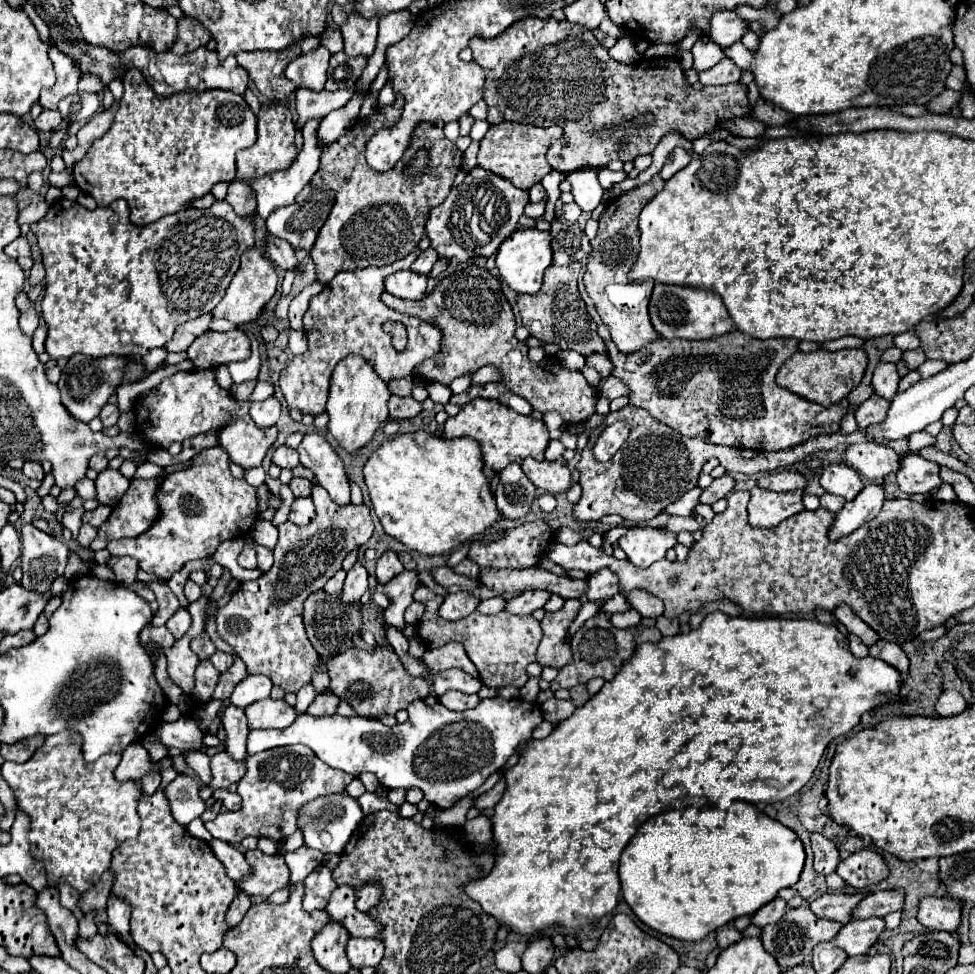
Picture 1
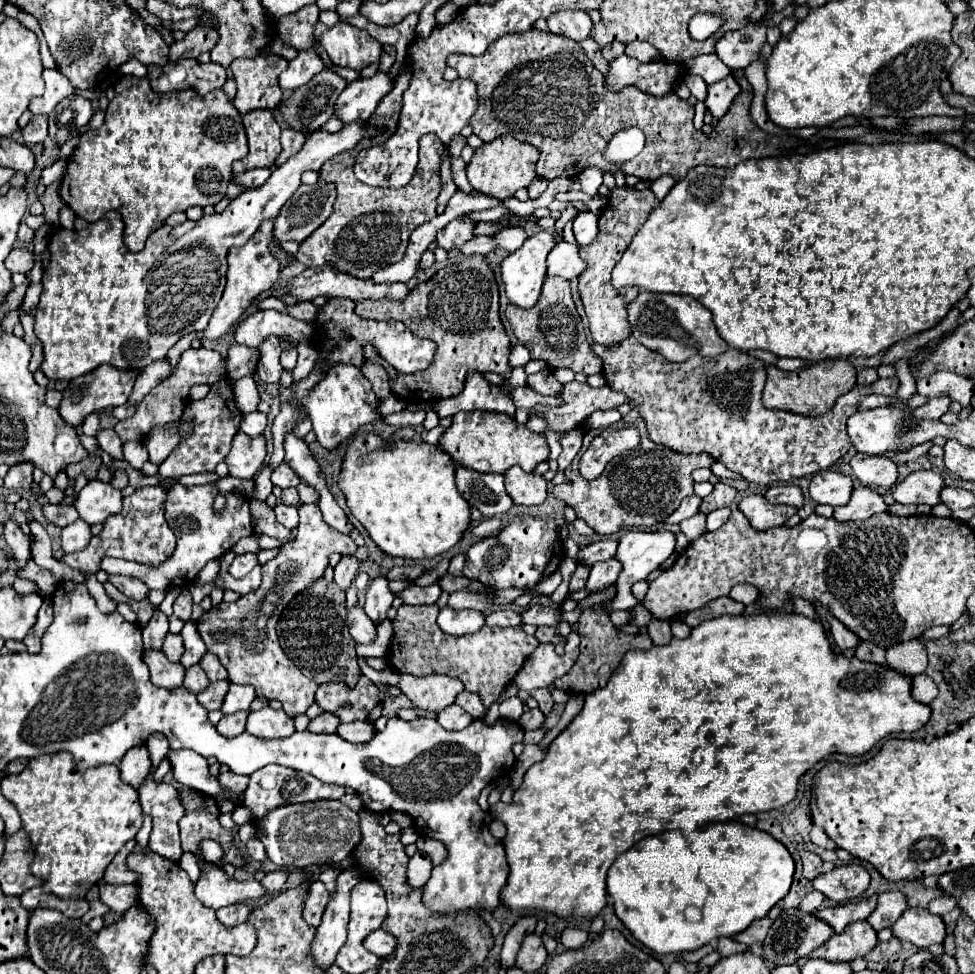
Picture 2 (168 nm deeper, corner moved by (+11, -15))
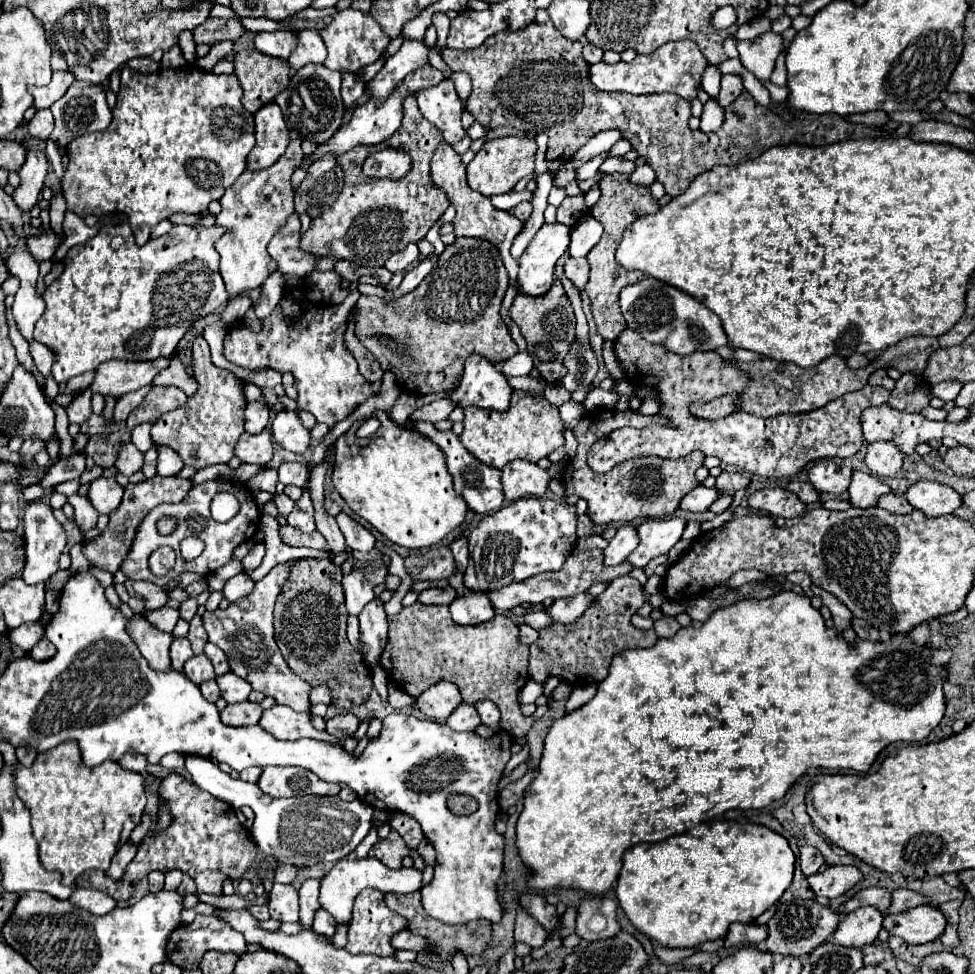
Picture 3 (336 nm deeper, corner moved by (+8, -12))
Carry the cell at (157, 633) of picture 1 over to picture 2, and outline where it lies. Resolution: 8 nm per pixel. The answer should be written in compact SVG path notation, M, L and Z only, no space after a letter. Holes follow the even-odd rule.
M156 608L152 618L142 626L144 648L150 648L150 650L162 648L162 642L164 642L166 634L168 634L168 616Z

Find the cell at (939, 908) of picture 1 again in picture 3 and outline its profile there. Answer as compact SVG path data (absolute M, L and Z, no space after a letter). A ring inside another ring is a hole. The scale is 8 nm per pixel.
M919 905L897 915L887 915L883 919L883 927L889 935L897 935L905 943L921 945L939 939L947 927L947 919L937 907Z

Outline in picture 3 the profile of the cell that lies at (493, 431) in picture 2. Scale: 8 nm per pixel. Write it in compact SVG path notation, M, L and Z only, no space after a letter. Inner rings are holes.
M513 391L509 411L501 413L477 407L465 407L463 411L465 429L459 439L469 453L473 453L489 467L503 469L513 459L527 459L531 463L537 463L565 443L563 421L559 419L557 407L551 407L545 399L535 399L523 391Z

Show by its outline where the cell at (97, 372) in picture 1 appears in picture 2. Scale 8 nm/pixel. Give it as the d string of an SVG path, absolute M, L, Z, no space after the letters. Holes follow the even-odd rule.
M102 364L98 366L94 372L88 372L86 376L78 376L74 380L70 380L70 386L62 392L64 394L64 400L60 404L60 416L70 422L72 426L78 426L90 412L96 412L96 410L104 410L104 408L110 408L110 406L122 406L126 404L128 396L130 396L130 390L134 386L134 380L138 378L140 370L138 372L130 372L130 380L126 384L120 384L120 370L110 366L110 364Z

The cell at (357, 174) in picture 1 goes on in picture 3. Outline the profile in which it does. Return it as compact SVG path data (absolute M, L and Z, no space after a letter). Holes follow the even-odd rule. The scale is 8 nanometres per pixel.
M409 93L403 99L403 125L397 129L397 133L393 133L393 137L379 145L359 145L357 149L339 155L339 163L345 173L345 187L339 199L321 217L313 219L311 229L301 239L301 249L315 257L347 259L355 265L383 267L393 253L399 253L409 243L423 239L449 207L445 191L437 187L429 175L429 163L441 139L439 129L425 121L425 117L419 113L415 95ZM383 145L407 147L409 155L413 157L413 169L401 181L371 179L361 173L365 157L377 149L383 149Z

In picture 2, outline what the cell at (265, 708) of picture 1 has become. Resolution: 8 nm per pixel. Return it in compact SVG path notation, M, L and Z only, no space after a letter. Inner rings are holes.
M266 706L258 712L250 712L246 732L258 738L286 738L294 734L294 720L284 710Z

